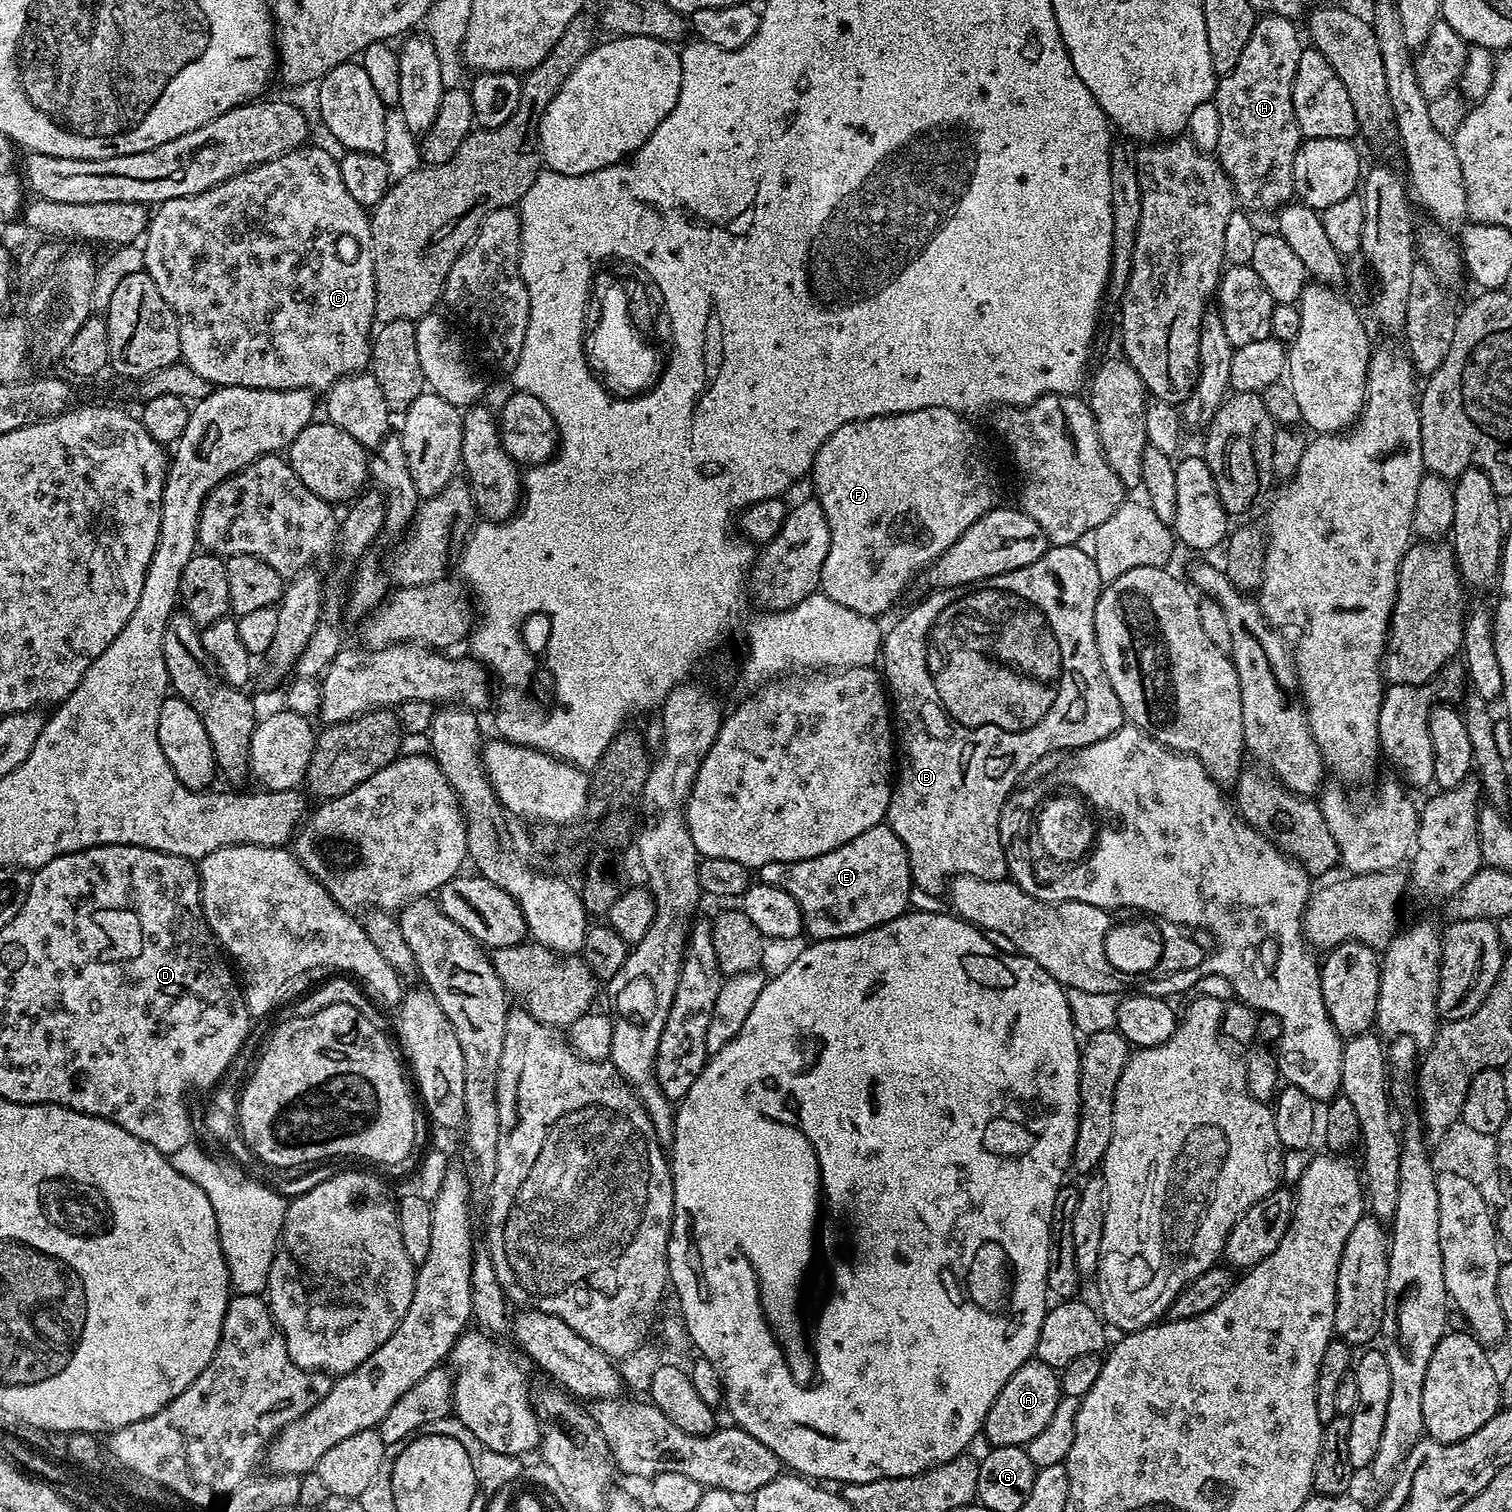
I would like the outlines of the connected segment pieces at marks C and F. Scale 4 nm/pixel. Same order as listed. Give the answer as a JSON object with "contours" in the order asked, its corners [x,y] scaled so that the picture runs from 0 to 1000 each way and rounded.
{"contours":[[[[206,97],[196,98],[194,100],[187,102],[179,107],[168,110],[165,112],[163,112],[160,115],[157,115],[155,118],[152,118],[134,128],[110,132],[109,135],[105,136],[100,141],[97,151],[94,157],[94,163],[95,165],[95,179],[97,180],[99,184],[102,184],[102,189],[104,189],[104,192],[107,194],[107,197],[110,197],[112,205],[115,205],[115,208],[118,210],[119,238],[124,241],[128,247],[132,248],[139,255],[149,257],[152,255],[163,255],[163,257],[175,257],[176,258],[197,258],[198,257],[203,257],[207,261],[214,261],[222,251],[225,251],[228,249],[231,249],[233,247],[240,247],[244,243],[246,237],[246,228],[245,226],[247,222],[247,212],[249,212],[249,190],[247,189],[247,173],[246,173],[246,146],[244,141],[240,136],[237,134],[234,134],[233,130],[229,126],[229,123],[226,121],[224,105],[222,103],[220,104],[216,99],[206,98]]],[[[613,270],[612,271],[604,271],[597,272],[591,275],[579,275],[575,278],[565,278],[549,287],[546,292],[541,298],[541,300],[537,306],[536,318],[540,322],[538,329],[544,335],[546,340],[546,345],[549,348],[549,364],[546,364],[546,372],[544,372],[544,382],[542,383],[542,391],[548,394],[554,401],[560,401],[560,403],[565,403],[571,407],[582,409],[582,407],[595,396],[598,392],[598,388],[610,379],[614,373],[622,368],[624,365],[628,364],[647,343],[649,343],[657,335],[656,331],[656,317],[653,315],[653,310],[646,297],[646,286],[640,280],[638,276],[634,272],[628,270]]]]}

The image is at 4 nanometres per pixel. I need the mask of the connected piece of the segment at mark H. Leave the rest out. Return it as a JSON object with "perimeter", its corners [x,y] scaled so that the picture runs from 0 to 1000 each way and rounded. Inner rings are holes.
{"perimeter":[[[834,10],[827,22],[827,28],[824,28],[824,33],[821,33],[821,38],[819,38],[819,44],[816,44],[816,46],[813,46],[810,50],[806,51],[804,57],[803,69],[804,69],[804,77],[807,79],[807,85],[804,87],[803,101],[808,112],[813,118],[818,133],[825,139],[829,139],[828,138],[846,139],[856,130],[854,110],[856,102],[861,95],[854,64],[856,49],[858,46],[858,38],[861,34],[857,18],[855,14],[847,11]]]}

